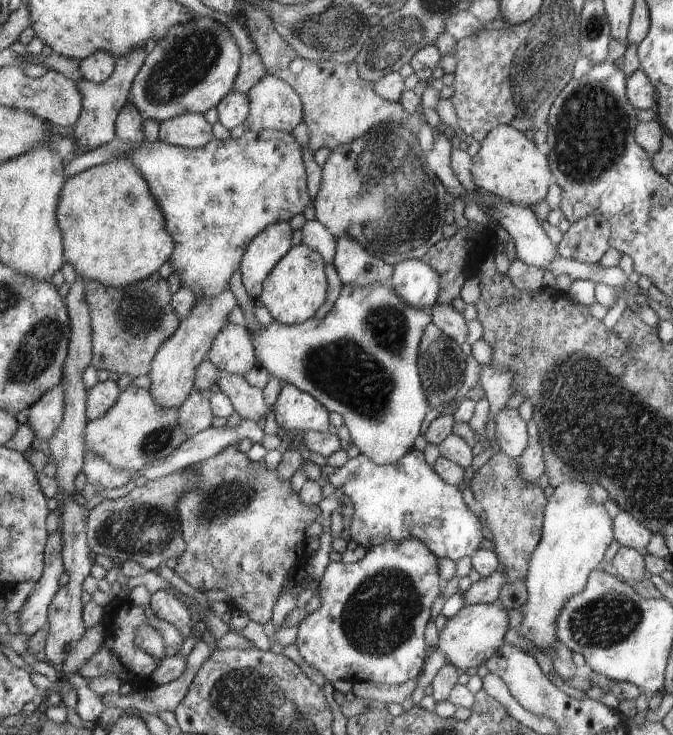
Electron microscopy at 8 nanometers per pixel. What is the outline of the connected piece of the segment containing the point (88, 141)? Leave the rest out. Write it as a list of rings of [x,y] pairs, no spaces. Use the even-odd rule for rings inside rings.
[[[150,40],[145,47],[133,50],[124,57],[116,58],[114,72],[110,75],[110,78],[101,83],[84,78],[75,81],[81,96],[81,111],[78,120],[75,122],[74,133],[77,138],[77,156],[93,151],[100,145],[109,143],[115,137],[116,117],[127,103],[133,80],[142,68],[146,55],[155,47],[154,44],[155,42]]]

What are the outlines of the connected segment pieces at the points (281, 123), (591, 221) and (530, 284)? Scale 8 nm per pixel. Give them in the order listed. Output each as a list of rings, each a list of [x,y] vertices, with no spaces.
[[[264,73],[246,96],[249,100],[249,113],[243,122],[246,131],[277,130],[291,133],[304,120],[304,108],[300,96],[287,82],[273,74]]]
[[[598,213],[575,221],[563,234],[557,246],[559,256],[574,258],[578,262],[598,263],[609,248],[611,224]]]
[[[520,259],[512,260],[506,276],[514,283],[518,290],[532,292],[544,287],[554,287],[556,273],[543,271],[535,266],[528,266]]]

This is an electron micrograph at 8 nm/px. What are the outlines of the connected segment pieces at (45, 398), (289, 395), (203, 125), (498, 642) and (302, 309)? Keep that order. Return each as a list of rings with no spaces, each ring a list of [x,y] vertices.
[[[54,387],[44,393],[36,405],[26,410],[27,423],[35,438],[49,440],[55,435],[64,414],[64,393],[62,387]]]
[[[283,382],[282,390],[273,406],[276,422],[284,430],[326,433],[330,428],[326,407],[312,394],[298,390],[293,384]]]
[[[184,113],[159,124],[159,140],[195,149],[214,139],[213,126],[202,113]]]
[[[492,604],[464,605],[456,616],[449,618],[446,626],[439,632],[436,648],[440,649],[452,664],[464,670],[470,667],[480,668],[498,653],[504,645],[504,636],[508,632],[508,614],[504,608]]]
[[[300,243],[278,261],[273,272],[265,278],[263,292],[257,303],[264,305],[270,316],[279,323],[299,325],[312,319],[314,312],[326,300],[326,275],[324,274],[324,258],[318,251]]]

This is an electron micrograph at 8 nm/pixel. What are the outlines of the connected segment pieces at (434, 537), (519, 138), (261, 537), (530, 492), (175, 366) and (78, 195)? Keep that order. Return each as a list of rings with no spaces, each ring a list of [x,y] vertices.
[[[420,449],[409,450],[404,457],[389,465],[375,463],[366,455],[358,455],[348,459],[341,467],[325,465],[321,468],[322,484],[332,484],[337,489],[339,497],[353,507],[354,514],[350,524],[350,538],[365,549],[388,541],[401,541],[417,538],[426,543],[438,558],[450,558],[454,562],[463,556],[474,554],[482,542],[482,524],[480,520],[464,506],[462,494],[456,486],[452,486],[441,478],[436,470],[432,470]]]
[[[498,125],[490,130],[484,141],[480,142],[479,152],[472,156],[471,173],[478,190],[510,201],[515,205],[531,207],[545,200],[550,188],[551,166],[546,156],[530,142],[522,131],[510,125]]]
[[[239,443],[193,465],[195,475],[201,478],[201,482],[191,487],[179,501],[179,518],[186,550],[177,558],[174,571],[194,588],[224,590],[231,598],[232,610],[244,610],[250,621],[264,625],[271,618],[272,608],[289,572],[298,568],[296,564],[304,552],[300,550],[304,526],[320,521],[321,512],[319,505],[303,503],[290,489],[289,481],[281,481],[275,471],[268,470],[264,460],[252,462],[246,453],[238,451]]]
[[[500,450],[476,471],[469,488],[485,517],[487,529],[493,534],[494,552],[499,566],[503,567],[505,580],[512,583],[525,580],[530,557],[541,542],[544,506],[549,500],[546,500],[540,488],[534,488],[533,484],[519,477],[516,459],[506,456]]]
[[[228,289],[214,298],[197,297],[197,304],[191,310],[190,316],[181,322],[177,332],[161,346],[149,366],[149,391],[159,407],[179,410],[185,404],[196,388],[197,366],[208,360],[209,350],[217,334],[228,323],[228,314],[236,305],[236,296]]]
[[[119,157],[118,159],[106,161],[101,165],[87,168],[73,177],[69,177],[69,180],[65,182],[59,194],[57,205],[57,223],[58,226],[62,226],[61,234],[66,234],[66,262],[74,267],[77,276],[82,279],[98,281],[104,286],[113,289],[127,287],[152,276],[173,254],[174,241],[169,231],[166,230],[164,215],[161,213],[160,207],[157,206],[157,200],[153,198],[153,192],[149,189],[149,184],[145,181],[144,175],[127,158]]]

